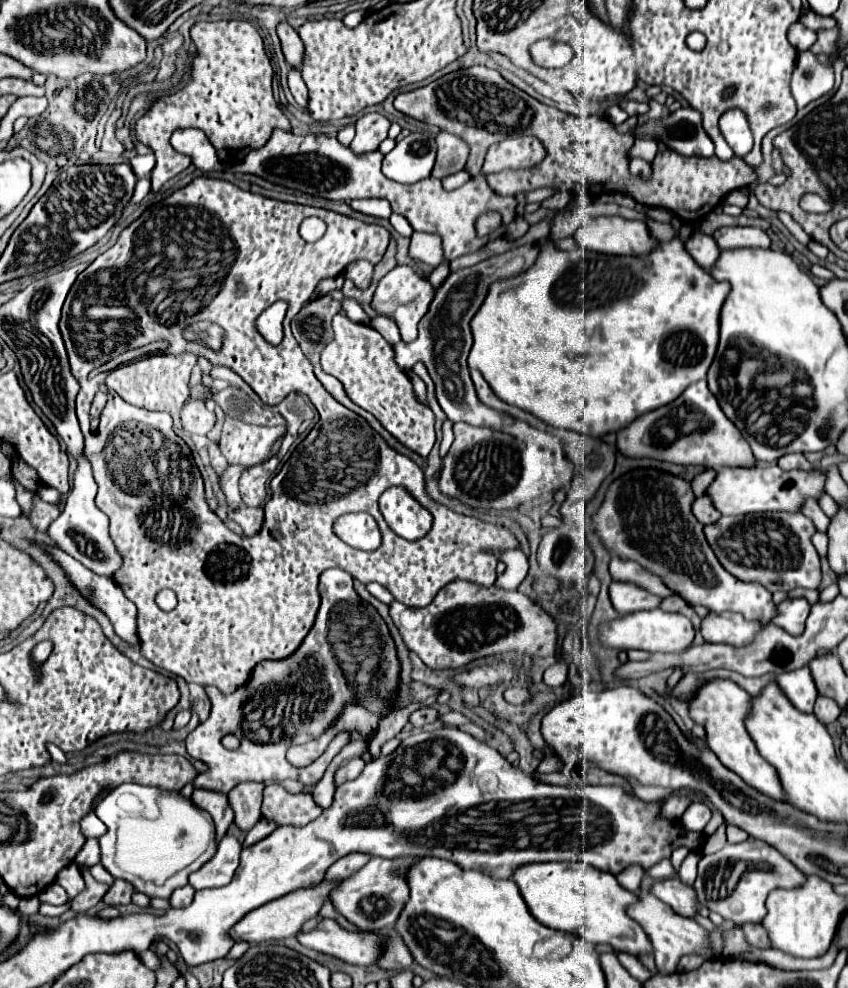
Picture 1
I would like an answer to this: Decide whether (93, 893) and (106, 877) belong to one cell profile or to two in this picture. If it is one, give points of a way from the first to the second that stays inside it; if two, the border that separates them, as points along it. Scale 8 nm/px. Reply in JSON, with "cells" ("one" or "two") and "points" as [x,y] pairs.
{"cells":"two","points":[[87,869],[90,871],[90,874],[97,881],[100,881],[101,883],[106,883],[110,886]]}

